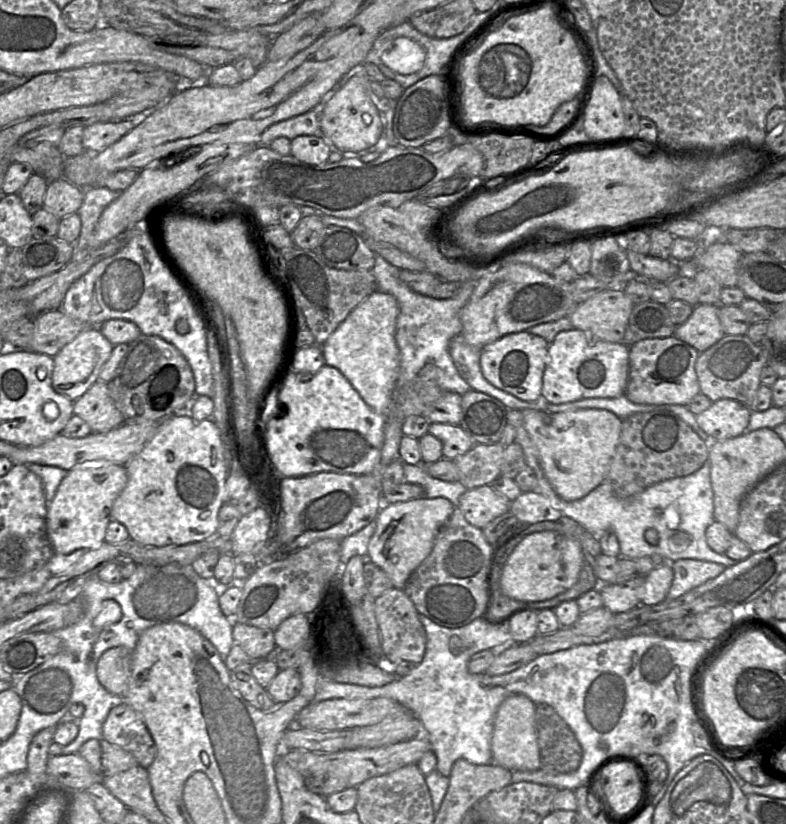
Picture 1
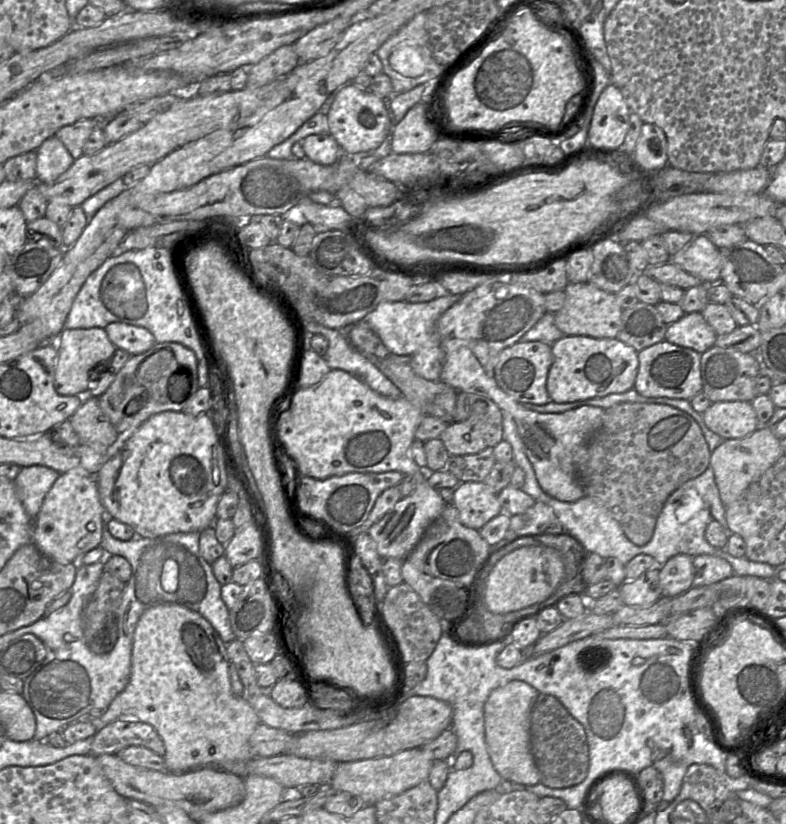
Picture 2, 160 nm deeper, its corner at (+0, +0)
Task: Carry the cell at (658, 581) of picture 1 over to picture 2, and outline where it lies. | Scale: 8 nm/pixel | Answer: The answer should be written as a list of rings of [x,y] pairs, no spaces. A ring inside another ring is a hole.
[[[678,554],[660,566],[659,580],[662,596],[675,598],[692,587],[695,576],[693,557]]]

